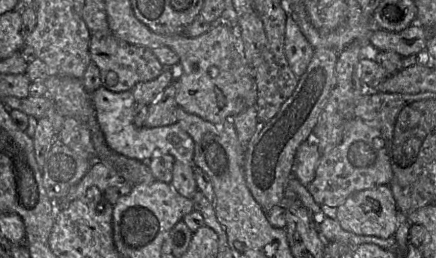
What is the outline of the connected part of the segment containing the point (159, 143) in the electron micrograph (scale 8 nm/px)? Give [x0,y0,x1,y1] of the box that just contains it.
[91,85,194,165]

